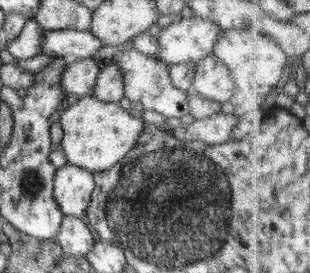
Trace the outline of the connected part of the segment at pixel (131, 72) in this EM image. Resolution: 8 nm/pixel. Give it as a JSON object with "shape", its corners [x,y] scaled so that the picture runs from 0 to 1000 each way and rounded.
{"shape":[[[410,172],[371,201],[355,231],[394,260],[400,282],[400,355],[426,377],[458,377],[465,403],[523,418],[529,432],[587,432],[613,418],[600,330],[581,330],[555,308],[545,249],[503,223],[497,205],[461,201],[429,172]]]}

